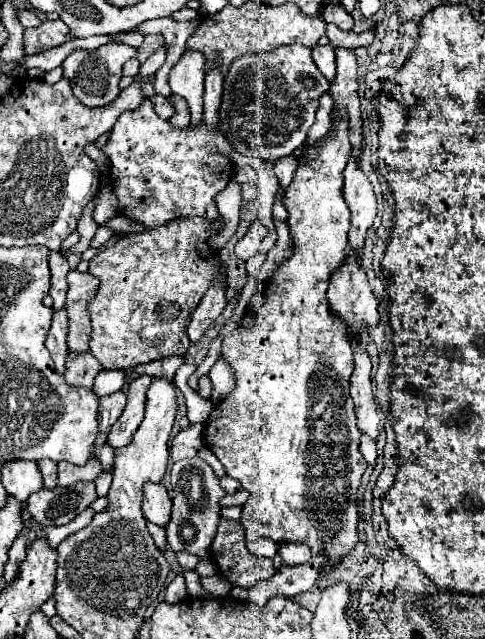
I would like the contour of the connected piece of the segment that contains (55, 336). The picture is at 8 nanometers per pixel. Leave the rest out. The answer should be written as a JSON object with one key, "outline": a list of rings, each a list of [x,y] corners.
{"outline":[[[66,309],[54,313],[52,319],[52,327],[50,333],[46,337],[46,347],[54,359],[54,365],[58,369],[58,373],[64,373],[66,369],[66,335],[68,335],[68,317],[66,317]]]}

